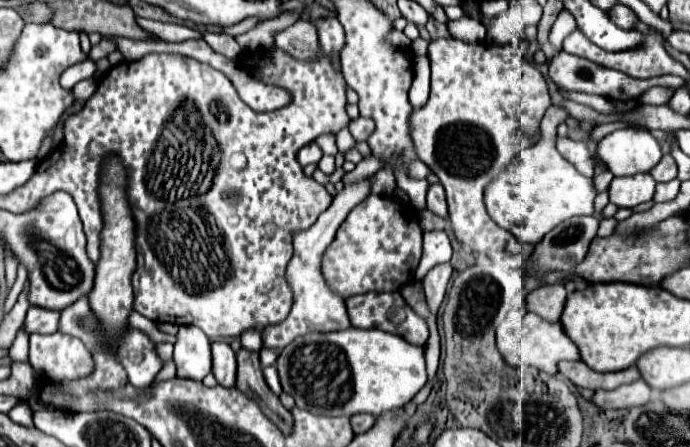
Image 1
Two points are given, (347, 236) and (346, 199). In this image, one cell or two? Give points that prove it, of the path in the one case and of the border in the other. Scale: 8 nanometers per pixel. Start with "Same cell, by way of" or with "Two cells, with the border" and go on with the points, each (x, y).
Two cells, with the border (324, 251), (332, 243), (333, 238), (338, 232), (338, 227), (344, 222), (348, 213), (362, 203), (366, 197), (369, 197), (371, 193)

